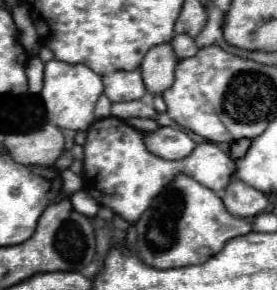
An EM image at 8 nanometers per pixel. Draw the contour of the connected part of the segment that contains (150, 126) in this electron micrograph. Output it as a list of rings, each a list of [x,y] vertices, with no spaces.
[[[127,118],[127,122],[141,132],[155,132],[155,128],[159,128],[155,120],[147,120],[147,118]]]

